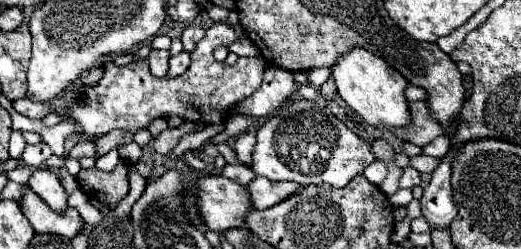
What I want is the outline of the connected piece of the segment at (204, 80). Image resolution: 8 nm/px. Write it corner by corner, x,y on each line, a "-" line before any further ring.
214,23
190,54
188,70
174,79
152,79
148,71
148,59
132,61
124,67
106,61
102,65
102,79
96,85
84,87
74,101
66,101
62,111
66,119
76,123
80,133
92,139
98,139
114,129
136,133
140,129
146,129
158,117
180,117
198,125
220,125
232,115
236,103
244,101
260,87
264,73
262,57
240,57
234,65
226,65
214,59
212,51
218,45
230,45
236,39
238,35
234,25

